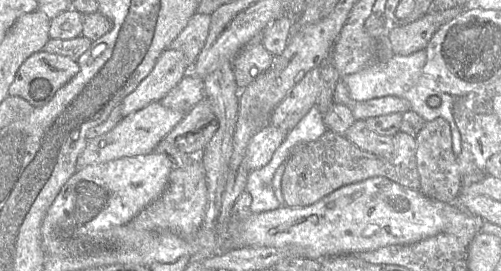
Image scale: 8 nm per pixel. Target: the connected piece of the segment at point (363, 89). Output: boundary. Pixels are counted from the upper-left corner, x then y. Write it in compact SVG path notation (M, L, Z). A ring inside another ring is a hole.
M425 49L414 52L410 55L394 55L386 61L373 62L357 73L346 75L340 80L347 86L349 97L353 102L368 101L373 98L384 96L397 96L404 98L410 103L410 110L419 114L426 122L433 121L439 117L448 121L452 133L452 149L455 155L459 155L461 146L461 133L453 117L453 107L456 97L442 92L435 80L424 74L423 68L426 64L427 52ZM413 75L418 75L420 81L417 85L411 83ZM436 96L440 99L438 107L431 107L427 100Z

